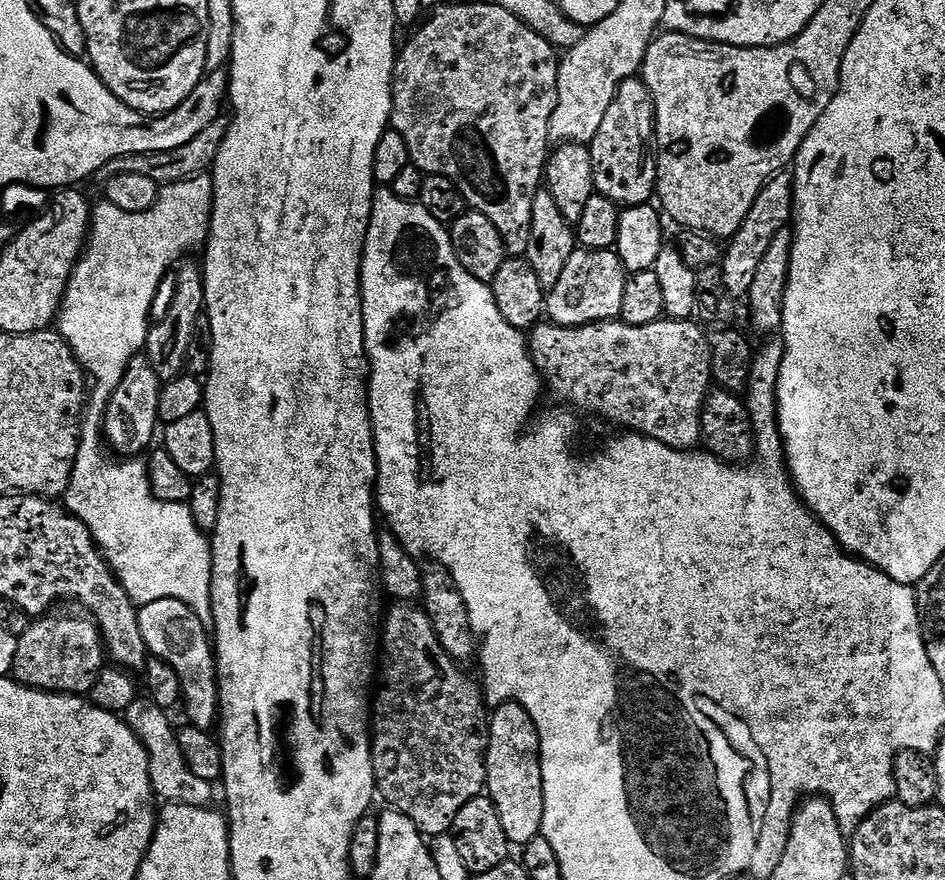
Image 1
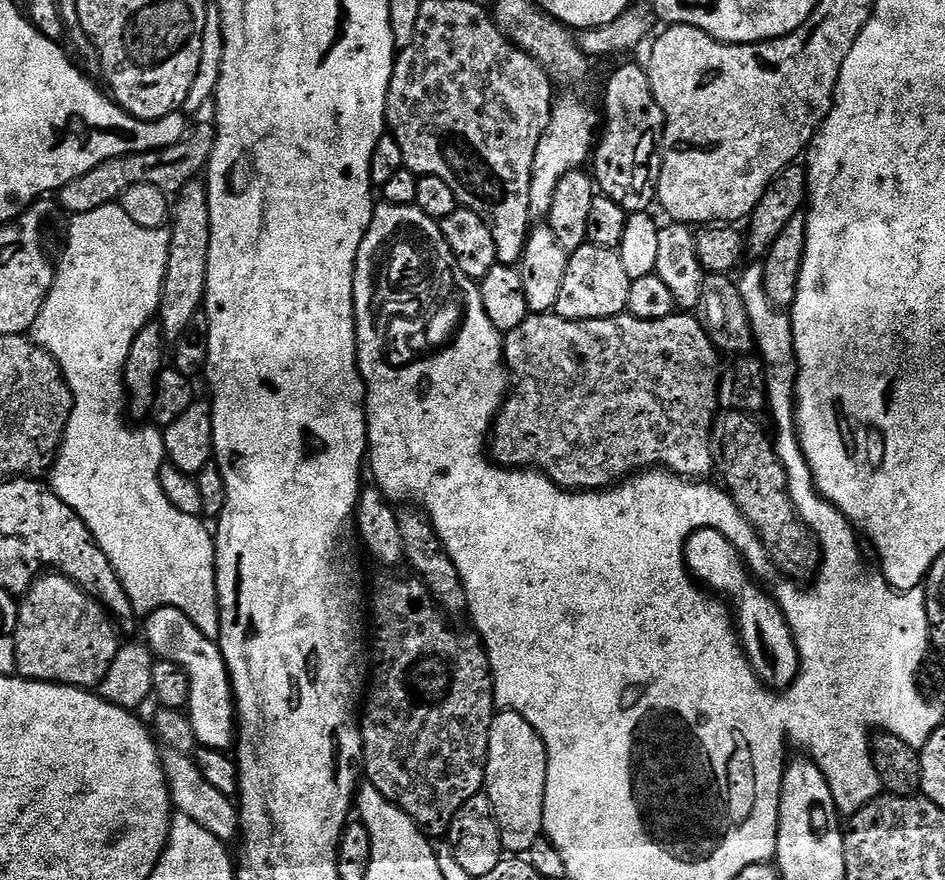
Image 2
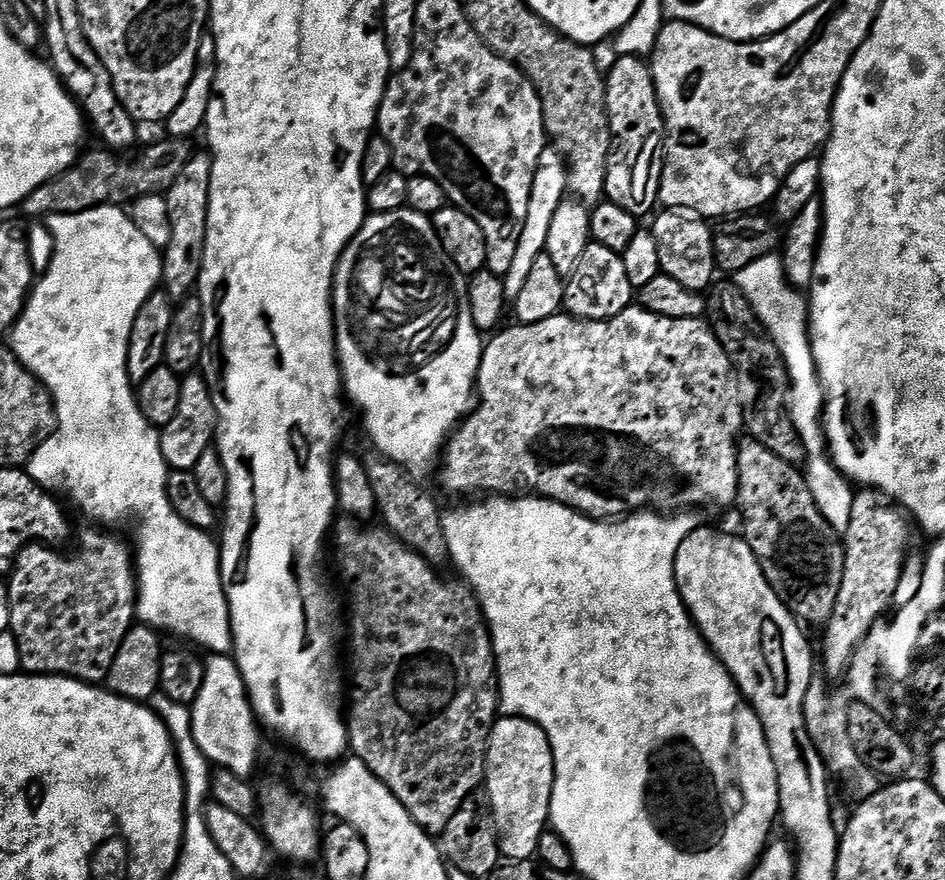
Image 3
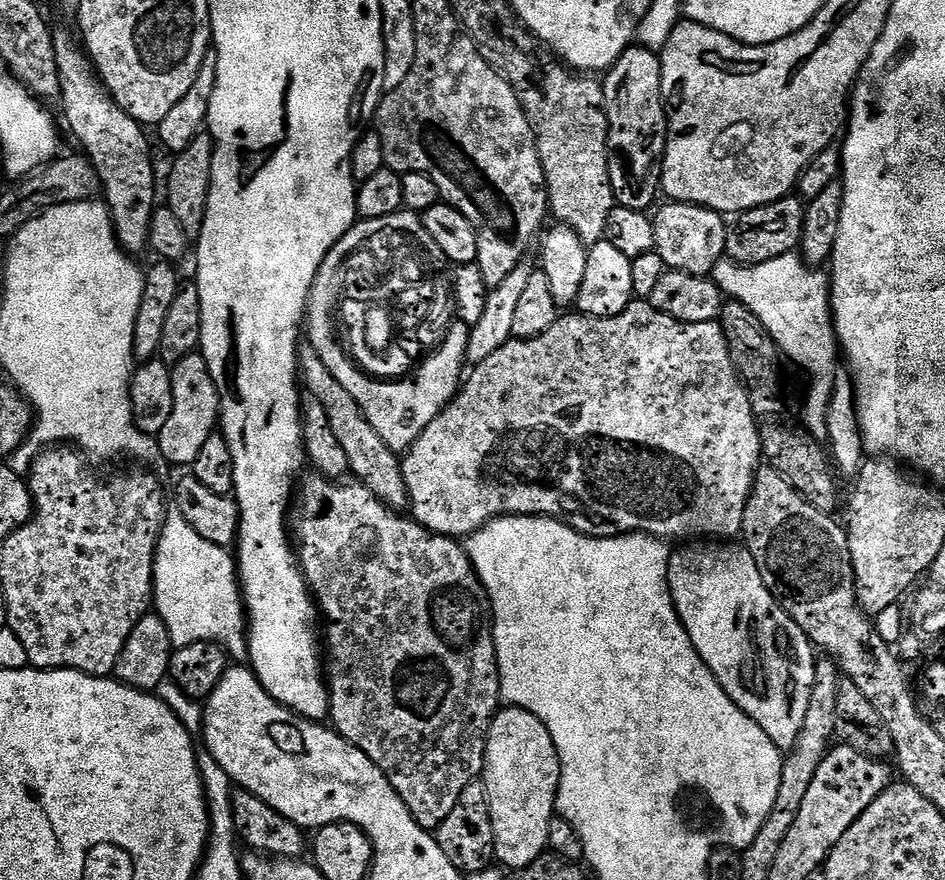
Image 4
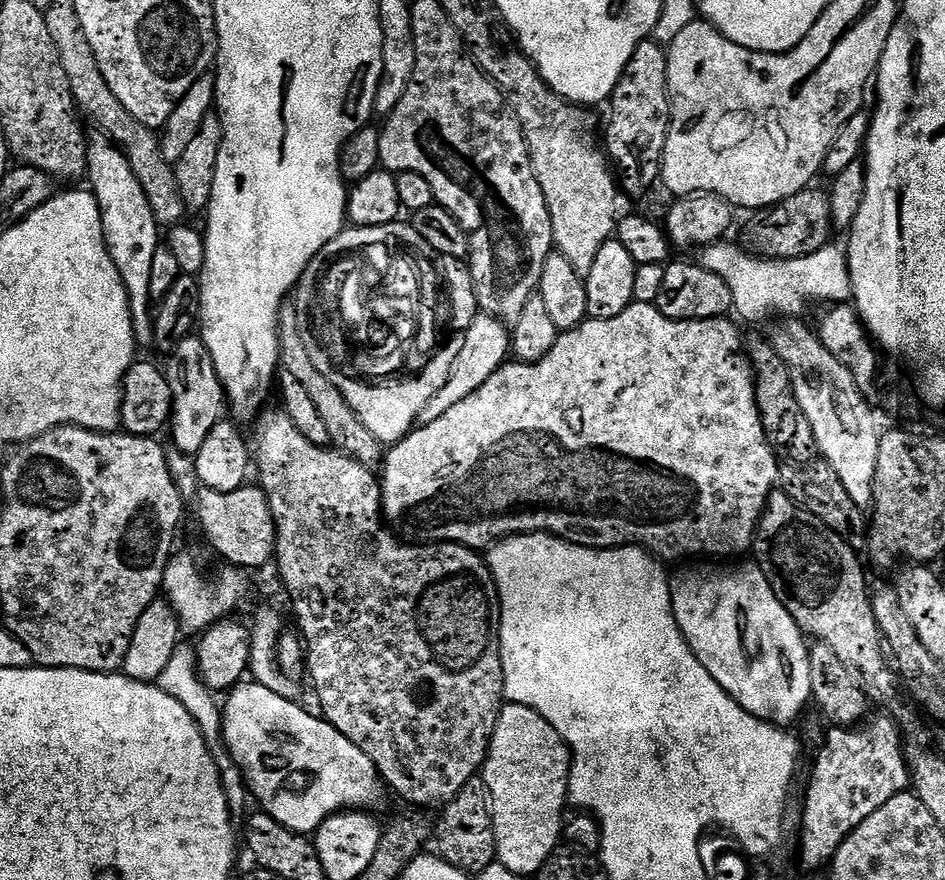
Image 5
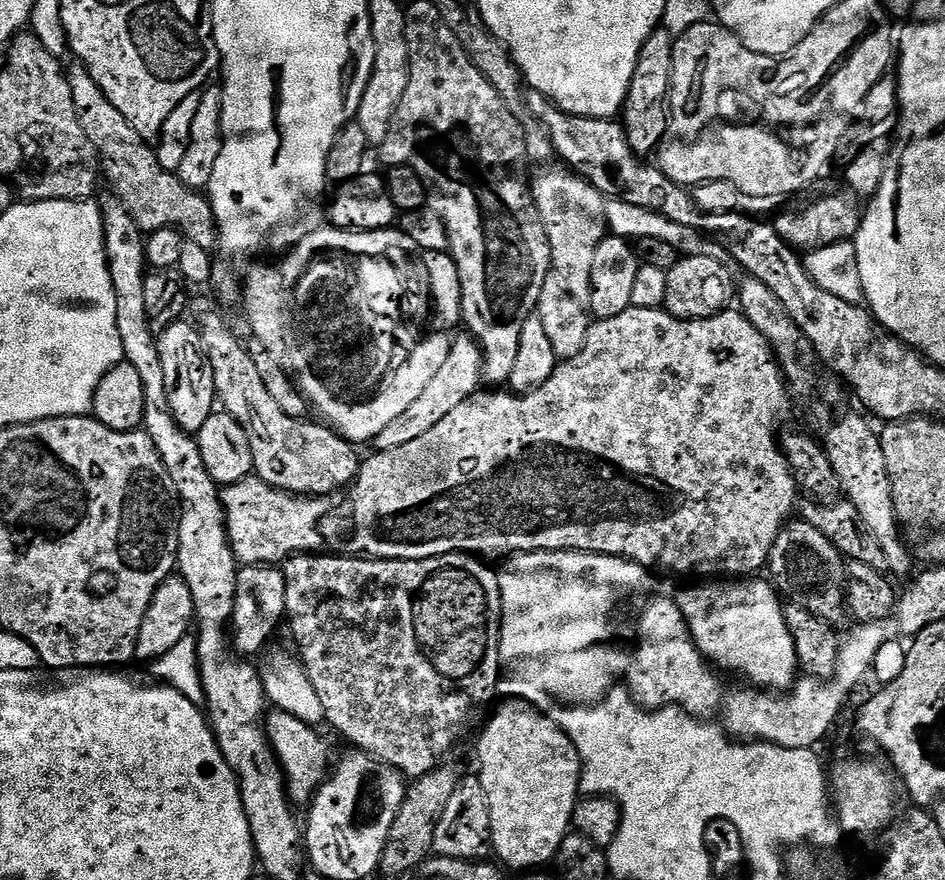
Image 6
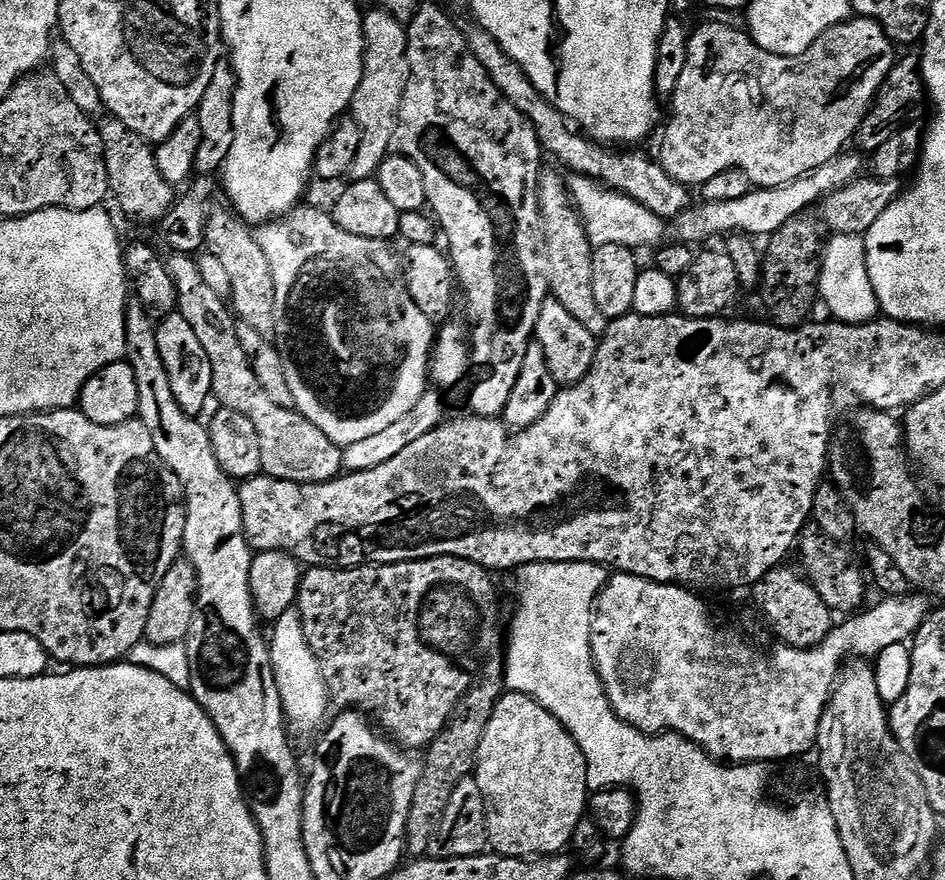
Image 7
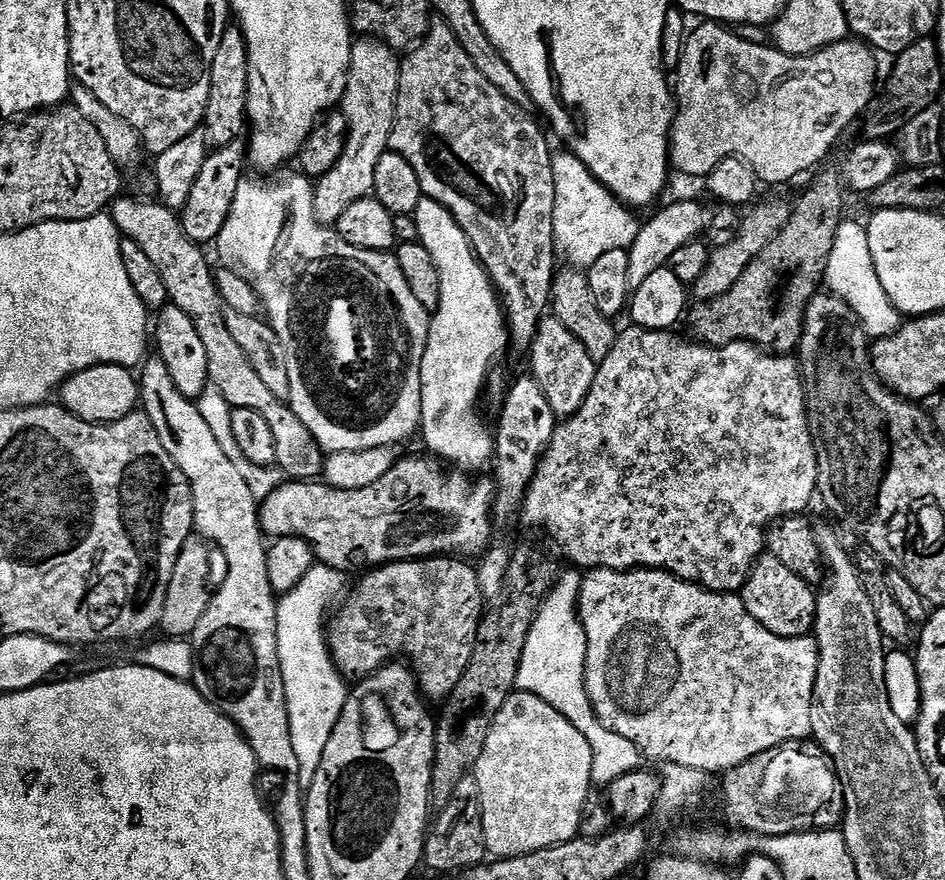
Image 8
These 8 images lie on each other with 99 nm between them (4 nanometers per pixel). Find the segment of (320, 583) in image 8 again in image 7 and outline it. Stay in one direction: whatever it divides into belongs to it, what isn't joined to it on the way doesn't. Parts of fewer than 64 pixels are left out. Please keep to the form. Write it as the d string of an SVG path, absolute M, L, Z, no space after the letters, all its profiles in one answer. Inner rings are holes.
M292 609L273 623L273 632L270 632L269 648L271 650L271 665L274 668L275 681L278 682L279 696L282 698L283 708L287 721L302 732L314 731L324 720L328 708L330 709L330 697L328 686L321 676L317 659L306 642L304 627L301 624L299 613Z

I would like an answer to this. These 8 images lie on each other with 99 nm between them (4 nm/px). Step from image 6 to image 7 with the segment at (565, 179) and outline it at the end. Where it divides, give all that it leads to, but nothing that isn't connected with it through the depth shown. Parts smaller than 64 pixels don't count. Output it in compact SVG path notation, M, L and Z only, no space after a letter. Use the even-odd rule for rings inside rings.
M541 171L538 202L542 214L542 226L546 234L546 254L550 254L548 287L551 299L562 302L562 306L566 306L566 310L570 310L570 314L578 318L578 322L582 322L586 330L590 330L590 334L599 338L604 335L610 322L606 314L598 310L594 298L594 262L592 261L594 245L586 234L580 211L572 202L572 194L568 191L565 177L560 177L556 172Z

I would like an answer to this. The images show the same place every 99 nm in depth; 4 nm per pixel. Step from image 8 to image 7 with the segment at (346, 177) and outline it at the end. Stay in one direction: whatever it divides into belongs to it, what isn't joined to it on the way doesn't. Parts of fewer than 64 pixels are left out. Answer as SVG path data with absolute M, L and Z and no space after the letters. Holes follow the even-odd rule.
M373 8L373 12L364 12L364 73L350 109L350 115L358 122L358 130L362 130L358 158L354 158L354 166L350 166L348 171L353 181L373 179L384 159L390 155L396 116L408 81L408 29L385 8Z

